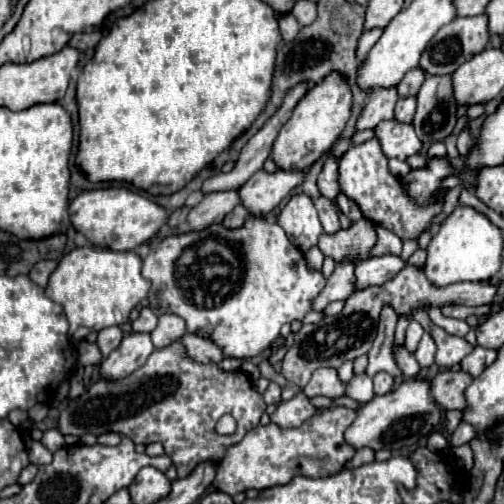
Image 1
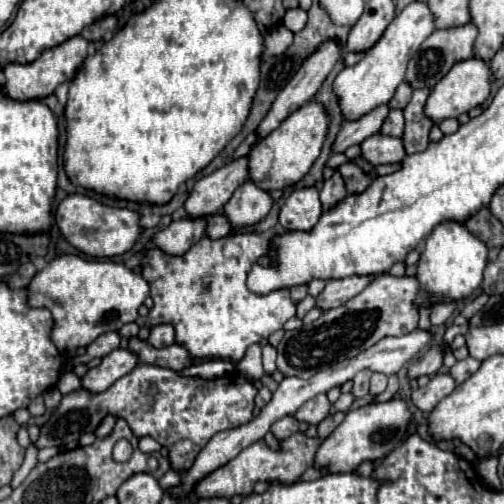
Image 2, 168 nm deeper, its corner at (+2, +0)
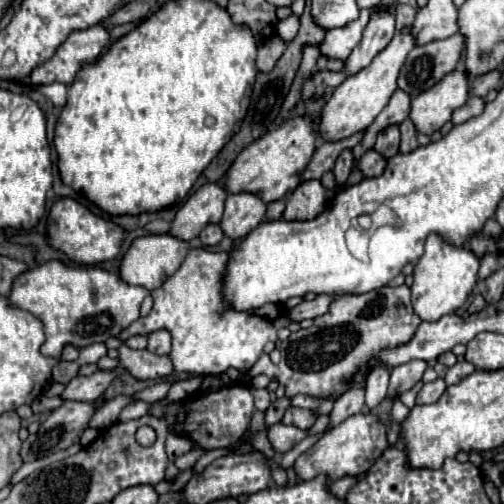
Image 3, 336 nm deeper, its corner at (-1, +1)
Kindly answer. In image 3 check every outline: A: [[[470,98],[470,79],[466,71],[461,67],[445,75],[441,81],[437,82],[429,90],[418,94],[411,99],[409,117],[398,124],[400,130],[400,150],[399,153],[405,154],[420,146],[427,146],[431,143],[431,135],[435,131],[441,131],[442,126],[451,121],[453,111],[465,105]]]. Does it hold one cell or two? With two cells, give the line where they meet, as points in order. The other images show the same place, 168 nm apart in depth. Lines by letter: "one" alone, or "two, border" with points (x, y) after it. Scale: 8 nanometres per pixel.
A: two, border (409, 117), (414, 127), (420, 133), (424, 133), (429, 137)

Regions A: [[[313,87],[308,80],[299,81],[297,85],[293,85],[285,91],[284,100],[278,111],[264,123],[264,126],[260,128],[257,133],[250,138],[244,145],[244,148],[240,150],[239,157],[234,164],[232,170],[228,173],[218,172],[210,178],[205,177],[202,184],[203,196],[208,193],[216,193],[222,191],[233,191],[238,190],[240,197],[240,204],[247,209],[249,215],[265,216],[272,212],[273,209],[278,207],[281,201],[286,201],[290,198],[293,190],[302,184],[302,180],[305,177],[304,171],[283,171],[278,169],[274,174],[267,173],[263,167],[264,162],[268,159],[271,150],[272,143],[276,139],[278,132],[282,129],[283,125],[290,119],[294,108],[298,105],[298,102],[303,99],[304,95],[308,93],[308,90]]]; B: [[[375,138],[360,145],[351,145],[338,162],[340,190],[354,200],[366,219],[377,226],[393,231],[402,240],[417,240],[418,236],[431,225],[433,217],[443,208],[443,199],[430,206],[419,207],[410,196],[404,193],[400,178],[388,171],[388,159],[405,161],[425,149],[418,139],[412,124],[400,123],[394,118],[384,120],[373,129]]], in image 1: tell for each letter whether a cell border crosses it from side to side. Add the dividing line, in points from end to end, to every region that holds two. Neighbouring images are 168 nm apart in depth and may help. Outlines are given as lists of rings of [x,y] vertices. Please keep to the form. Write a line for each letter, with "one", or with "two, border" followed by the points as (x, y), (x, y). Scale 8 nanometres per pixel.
A: two, border (263, 168), (260, 168), (237, 189)
B: two, border (375, 137), (381, 152), (389, 157)

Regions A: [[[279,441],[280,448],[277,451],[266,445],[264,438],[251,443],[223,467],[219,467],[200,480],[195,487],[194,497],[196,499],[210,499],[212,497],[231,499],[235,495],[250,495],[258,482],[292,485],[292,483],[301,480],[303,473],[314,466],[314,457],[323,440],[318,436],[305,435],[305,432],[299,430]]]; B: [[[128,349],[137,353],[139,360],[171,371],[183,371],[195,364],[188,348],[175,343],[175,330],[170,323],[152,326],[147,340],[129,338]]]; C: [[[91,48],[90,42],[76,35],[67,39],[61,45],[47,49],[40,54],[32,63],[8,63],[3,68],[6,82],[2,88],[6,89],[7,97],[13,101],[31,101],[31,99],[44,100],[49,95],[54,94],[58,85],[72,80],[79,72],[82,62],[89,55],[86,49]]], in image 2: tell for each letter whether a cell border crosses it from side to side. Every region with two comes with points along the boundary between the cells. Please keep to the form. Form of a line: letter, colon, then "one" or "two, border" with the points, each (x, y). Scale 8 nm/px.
A: one
B: two, border (146, 340), (158, 348), (174, 343)
C: one

